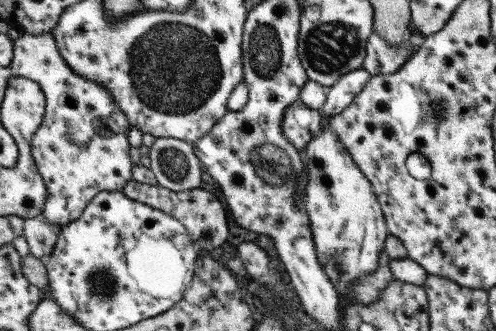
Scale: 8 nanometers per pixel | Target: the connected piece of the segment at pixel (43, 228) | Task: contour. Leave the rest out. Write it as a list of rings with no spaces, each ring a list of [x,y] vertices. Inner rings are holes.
[[[40,216],[25,221],[24,236],[28,239],[31,254],[47,264],[49,256],[59,241],[62,224],[50,224]]]

